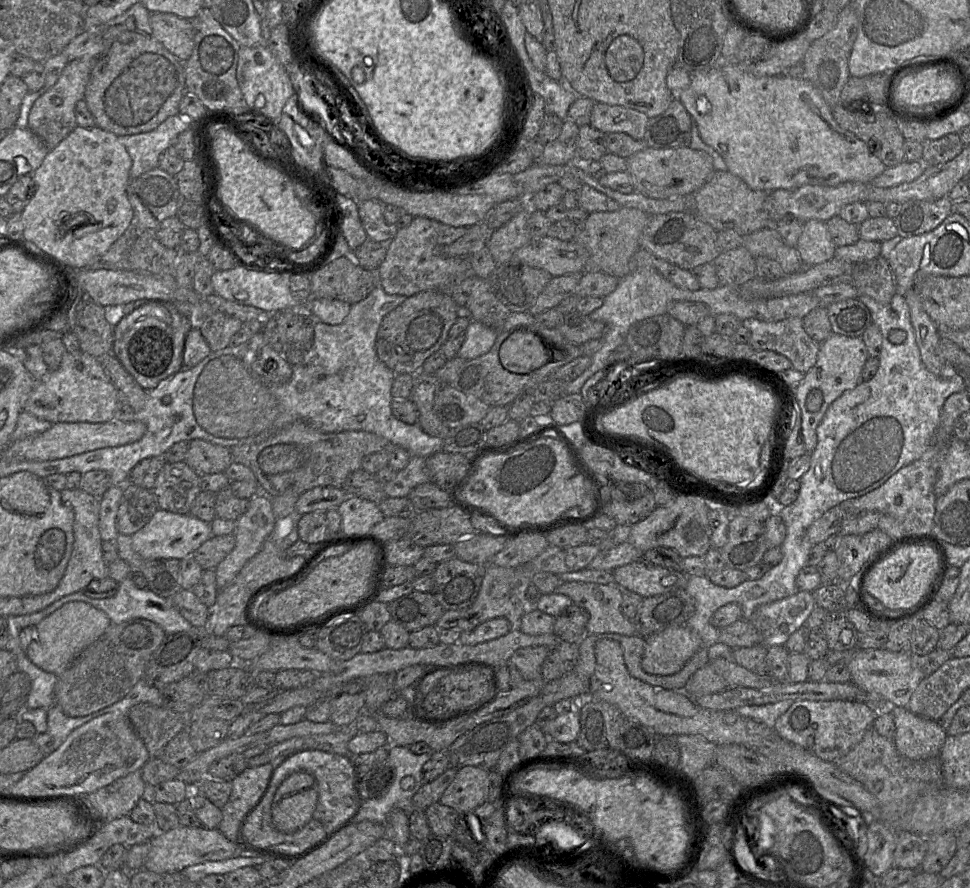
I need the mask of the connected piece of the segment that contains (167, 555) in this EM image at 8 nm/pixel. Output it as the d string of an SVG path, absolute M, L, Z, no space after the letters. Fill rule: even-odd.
M157 510L149 522L131 535L133 550L144 559L178 559L182 560L212 536L210 523L204 522L190 514L177 514Z

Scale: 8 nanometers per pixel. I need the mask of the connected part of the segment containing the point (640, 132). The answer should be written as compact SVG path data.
M594 103L590 125L604 134L625 133L642 140L649 118L642 112L617 105Z

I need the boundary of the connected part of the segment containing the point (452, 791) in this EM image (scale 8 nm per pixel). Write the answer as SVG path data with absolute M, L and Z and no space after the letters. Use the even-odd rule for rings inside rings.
M474 766L458 769L439 803L459 813L471 813L487 801L488 775L489 771Z

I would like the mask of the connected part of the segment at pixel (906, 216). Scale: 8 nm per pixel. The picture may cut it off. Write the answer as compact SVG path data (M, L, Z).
M949 197L937 200L908 200L900 204L894 219L899 236L920 235L938 227L952 212L953 201Z

